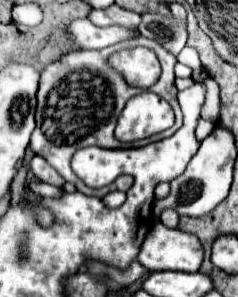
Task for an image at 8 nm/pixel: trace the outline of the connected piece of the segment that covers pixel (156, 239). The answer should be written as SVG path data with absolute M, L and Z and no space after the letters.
M157 222L147 234L137 260L149 270L183 270L199 272L203 262L203 250L195 234L171 230Z

